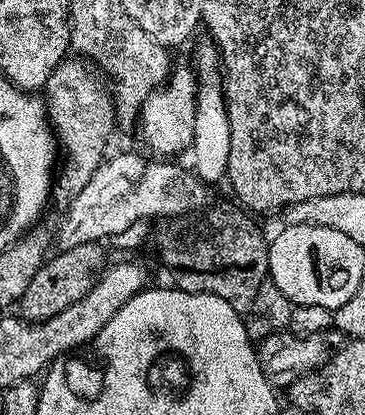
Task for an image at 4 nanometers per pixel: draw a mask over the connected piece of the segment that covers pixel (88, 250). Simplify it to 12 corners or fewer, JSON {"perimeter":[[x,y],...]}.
{"perimeter":[[101,242],[51,254],[16,304],[51,319],[80,301],[103,270]]}

